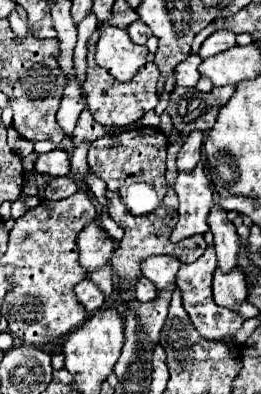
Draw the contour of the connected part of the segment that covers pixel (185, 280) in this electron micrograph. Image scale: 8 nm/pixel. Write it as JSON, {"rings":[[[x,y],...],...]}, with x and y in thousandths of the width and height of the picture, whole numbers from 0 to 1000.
{"rings":[[[805,619],[789,629],[789,640],[751,665],[697,670],[697,680],[682,685],[682,701],[674,701],[674,721],[697,741],[705,787],[736,807],[736,822],[751,827],[751,838],[797,863],[851,863],[851,858],[897,853],[935,812],[912,792],[851,782],[820,766],[820,756],[812,756],[812,695],[820,695],[820,685],[828,685],[828,650],[820,650],[820,629]]]}

